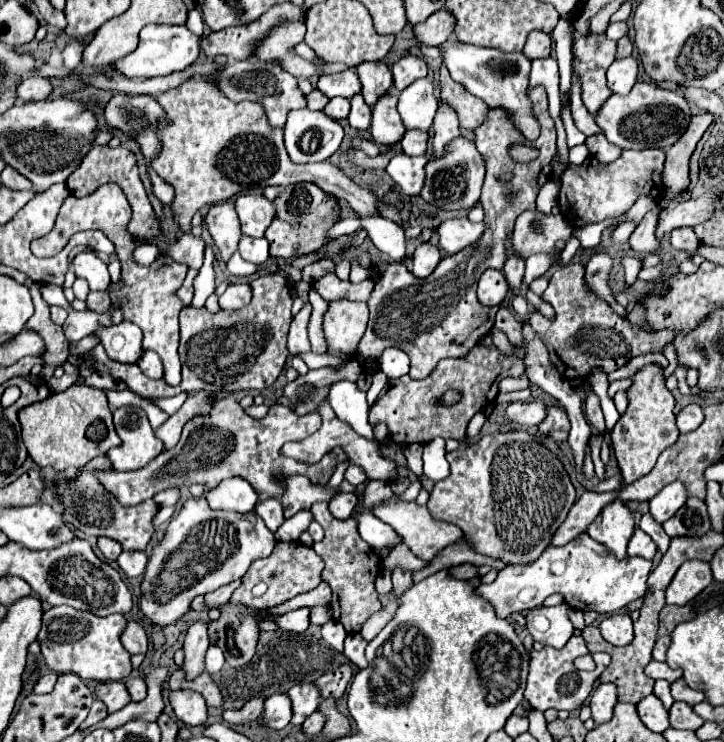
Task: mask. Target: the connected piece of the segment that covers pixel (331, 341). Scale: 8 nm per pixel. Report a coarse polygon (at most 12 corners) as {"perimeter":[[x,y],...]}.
{"perimeter":[[348,299],[328,303],[328,355],[354,359],[368,307]]}

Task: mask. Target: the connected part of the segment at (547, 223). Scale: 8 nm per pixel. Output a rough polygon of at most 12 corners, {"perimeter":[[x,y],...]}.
{"perimeter":[[524,211],[512,251],[520,259],[556,253],[572,225],[562,215]]}

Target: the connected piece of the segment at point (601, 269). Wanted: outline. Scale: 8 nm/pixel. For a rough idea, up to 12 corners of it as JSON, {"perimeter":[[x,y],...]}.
{"perimeter":[[592,255],[586,265],[586,281],[616,313],[626,315],[610,289],[610,255]]}

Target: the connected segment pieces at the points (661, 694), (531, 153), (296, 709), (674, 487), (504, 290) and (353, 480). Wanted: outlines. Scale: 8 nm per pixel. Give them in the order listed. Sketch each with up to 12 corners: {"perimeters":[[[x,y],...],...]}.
{"perimeters":[[[668,681],[654,683],[654,695],[666,709],[674,703]],[[510,145],[510,157],[532,161],[539,151],[526,145]],[[314,683],[294,685],[290,725],[302,725],[316,711],[320,693]],[[680,481],[666,485],[652,501],[656,523],[668,521],[686,501]],[[486,269],[478,281],[482,305],[500,305],[510,287],[502,271]],[[350,465],[344,473],[350,485],[362,485],[366,477],[364,469]]]}

